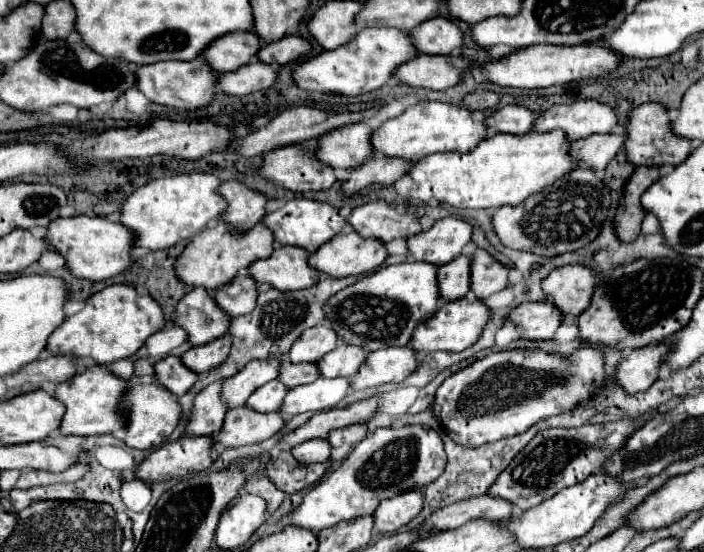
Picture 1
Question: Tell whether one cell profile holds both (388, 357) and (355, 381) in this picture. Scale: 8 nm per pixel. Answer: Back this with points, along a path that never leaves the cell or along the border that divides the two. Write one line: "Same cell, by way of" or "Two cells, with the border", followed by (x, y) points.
Same cell, by way of (370, 378)

